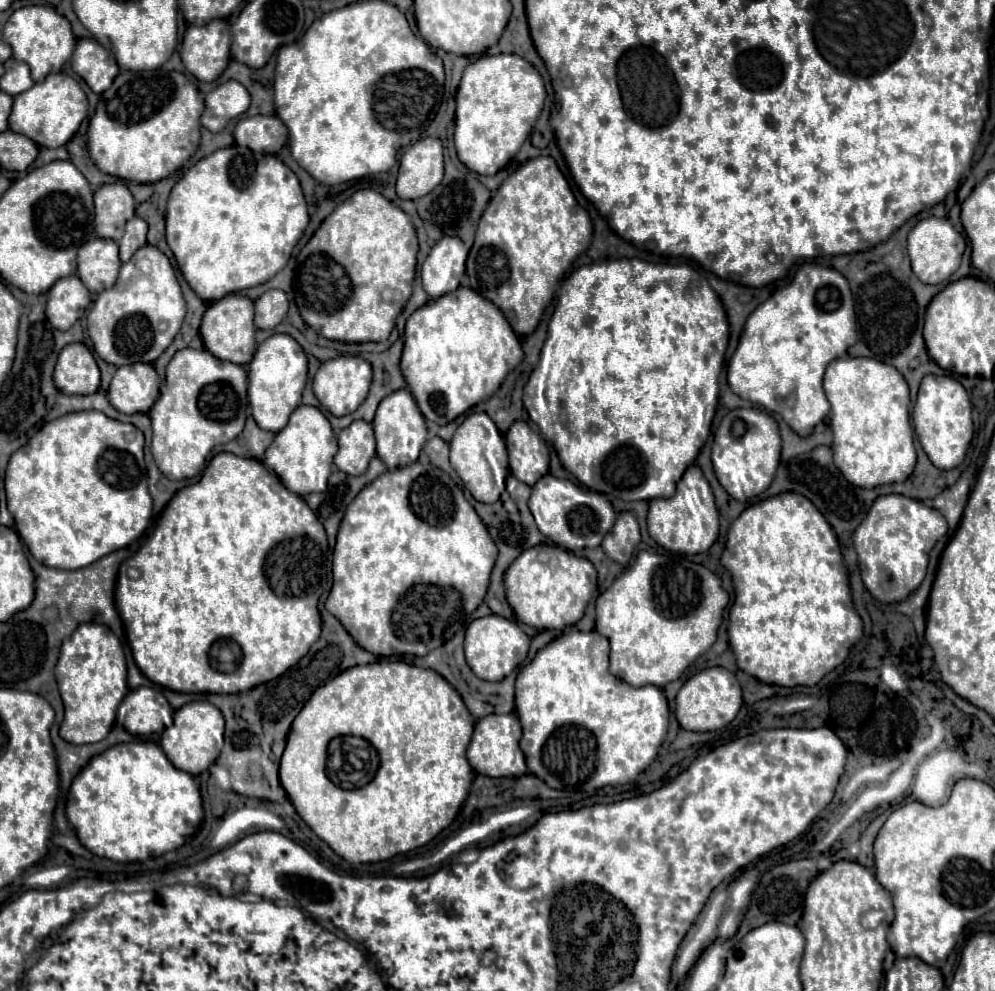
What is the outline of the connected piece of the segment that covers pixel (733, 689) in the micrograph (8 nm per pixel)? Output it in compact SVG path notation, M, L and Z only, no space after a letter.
M712 667L690 677L676 695L676 719L688 731L716 731L726 727L742 707L742 691L736 677L722 669Z

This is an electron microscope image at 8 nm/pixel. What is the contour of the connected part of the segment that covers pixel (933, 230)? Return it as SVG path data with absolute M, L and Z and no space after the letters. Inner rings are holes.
M936 217L922 219L908 233L908 255L912 271L926 285L936 285L946 281L960 267L960 257L964 249L966 249L964 237L952 227L948 219L936 219Z

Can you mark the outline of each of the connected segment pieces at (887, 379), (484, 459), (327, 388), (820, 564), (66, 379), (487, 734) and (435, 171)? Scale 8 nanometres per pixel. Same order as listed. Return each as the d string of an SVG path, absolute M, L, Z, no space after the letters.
M846 355L828 365L824 391L832 405L833 459L846 481L862 489L906 481L916 465L916 449L908 415L910 393L898 369Z
M484 412L468 414L464 423L456 429L450 441L450 463L476 501L496 503L505 491L506 478L509 474L508 453L505 450L507 449L504 436Z
M342 355L342 357L336 357L336 359L324 361L320 365L318 373L314 375L312 389L314 389L314 395L322 403L324 409L328 409L336 417L342 417L342 415L350 415L352 411L358 409L358 405L368 395L370 383L372 383L372 367L370 367L370 363L364 361L362 357Z
M780 493L744 509L728 529L722 565L732 576L735 593L728 617L730 647L738 667L764 683L812 687L826 673L844 663L850 647L864 635L836 535L814 503L800 493Z
M70 343L60 351L54 383L66 395L90 395L98 391L100 371L84 343Z
M486 715L480 719L474 727L472 741L468 745L468 761L474 767L476 773L488 775L492 778L520 777L528 773L524 753L520 751L520 741L522 737L522 727L518 721L518 715Z
M424 137L410 145L400 159L396 193L400 199L428 195L444 175L444 149L440 139Z

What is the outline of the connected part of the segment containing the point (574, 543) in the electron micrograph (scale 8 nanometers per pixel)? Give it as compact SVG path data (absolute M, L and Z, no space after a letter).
M544 475L532 487L528 507L536 519L540 533L568 551L598 547L602 543L602 537L612 529L616 519L614 507L602 493L590 491L582 485L576 485L568 479L558 479L554 475Z

